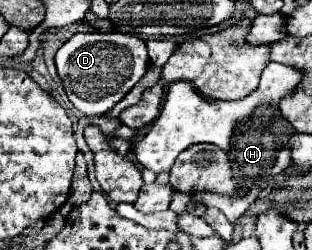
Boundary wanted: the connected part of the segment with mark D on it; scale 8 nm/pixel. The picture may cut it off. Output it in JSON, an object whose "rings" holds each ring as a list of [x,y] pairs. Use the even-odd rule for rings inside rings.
{"rings":[[[122,32],[74,34],[56,52],[56,70],[70,102],[86,116],[102,116],[144,76],[148,52],[144,40]]]}

